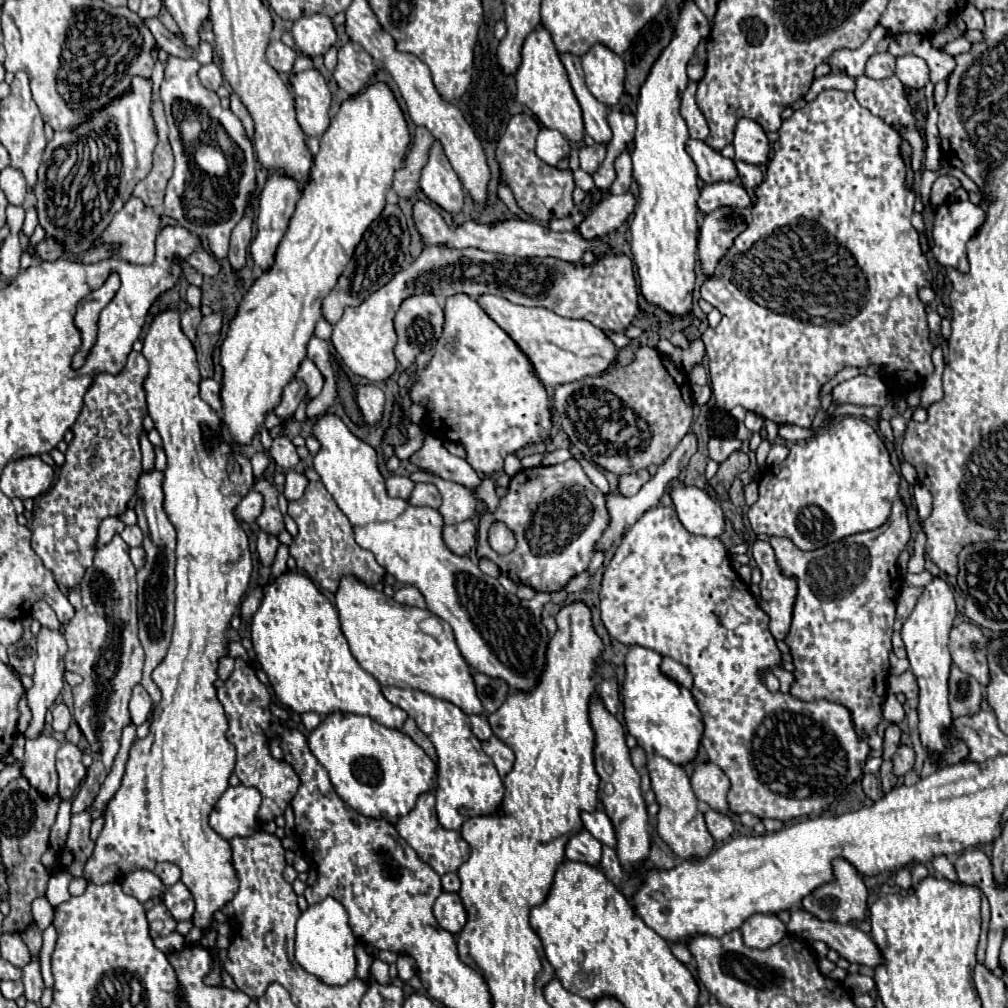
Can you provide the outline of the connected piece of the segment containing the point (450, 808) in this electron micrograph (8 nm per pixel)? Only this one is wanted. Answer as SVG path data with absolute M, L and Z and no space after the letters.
M382 687L384 697L398 705L416 721L416 725L428 735L438 753L438 785L436 785L436 813L444 829L460 829L462 823L474 815L500 813L500 801L504 795L502 779L492 759L482 751L480 741L472 735L468 715L450 701L432 697L416 689Z

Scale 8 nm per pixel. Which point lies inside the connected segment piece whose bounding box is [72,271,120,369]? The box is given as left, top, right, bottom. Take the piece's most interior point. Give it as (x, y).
(88, 311)

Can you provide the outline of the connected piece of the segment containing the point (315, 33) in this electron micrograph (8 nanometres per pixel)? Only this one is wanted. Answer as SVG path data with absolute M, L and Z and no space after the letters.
M318 13L294 21L292 37L294 43L300 47L300 51L308 53L310 57L324 55L338 39L332 19Z

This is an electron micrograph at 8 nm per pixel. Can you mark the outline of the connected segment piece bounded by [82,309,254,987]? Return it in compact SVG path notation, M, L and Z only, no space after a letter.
M168 309L168 311L162 311L158 315L154 315L150 327L148 327L148 333L144 337L144 347L142 347L142 355L148 359L148 365L150 365L150 371L144 379L144 391L146 391L146 401L148 401L148 413L150 417L154 419L154 427L158 429L160 437L162 437L162 449L166 453L166 459L168 459L168 465L164 469L164 509L166 509L166 515L170 519L170 523L174 525L176 529L176 535L178 535L178 547L176 547L176 623L174 623L174 635L172 635L172 643L170 643L170 649L168 649L168 655L162 659L162 663L152 671L152 681L158 685L158 689L162 691L162 699L160 703L154 707L152 711L152 723L150 723L150 733L144 737L144 739L134 739L134 745L130 749L130 757L128 757L128 763L126 763L126 771L124 771L124 777L122 777L122 785L120 789L116 791L116 795L110 799L108 807L106 807L106 813L104 813L104 829L102 833L98 835L96 839L96 847L94 847L94 853L92 857L86 861L84 865L84 879L88 883L114 883L116 879L120 879L122 875L126 873L132 873L136 869L148 869L152 871L156 863L160 861L170 861L174 865L180 867L182 871L182 883L188 887L188 891L192 893L194 901L196 901L196 913L192 917L192 923L202 931L202 939L200 939L200 947L208 947L208 951L212 951L212 971L204 977L204 983L208 983L210 987L222 987L222 965L220 965L220 959L216 957L218 955L218 947L216 947L216 929L212 929L212 923L214 923L214 913L220 911L224 907L224 903L228 903L232 899L232 895L236 895L236 887L238 887L238 879L236 879L236 869L232 867L232 851L230 851L230 841L216 835L216 831L212 831L212 827L208 825L208 813L212 811L216 799L220 799L220 795L226 791L228 787L228 777L232 775L234 771L234 763L236 763L236 749L232 747L232 743L226 739L226 731L228 731L228 719L224 715L224 707L220 707L220 701L216 697L216 679L218 679L218 661L222 657L228 655L228 639L226 639L226 629L228 629L228 623L232 619L232 615L238 611L238 605L242 601L242 595L248 587L248 581L250 581L250 573L252 573L252 559L250 559L250 551L248 551L248 537L246 533L242 531L240 523L236 521L232 509L240 503L240 499L250 491L250 487L254 485L254 473L252 473L252 465L250 465L250 459L242 453L234 453L230 445L222 443L218 445L216 449L206 449L204 447L204 441L202 441L202 429L204 427L210 427L210 429L220 429L220 417L216 415L216 411L212 411L212 407L208 403L204 403L198 395L198 383L200 383L200 373L198 373L198 361L196 361L196 351L194 351L194 345L192 341L184 335L182 327L180 327L180 311L176 309Z

